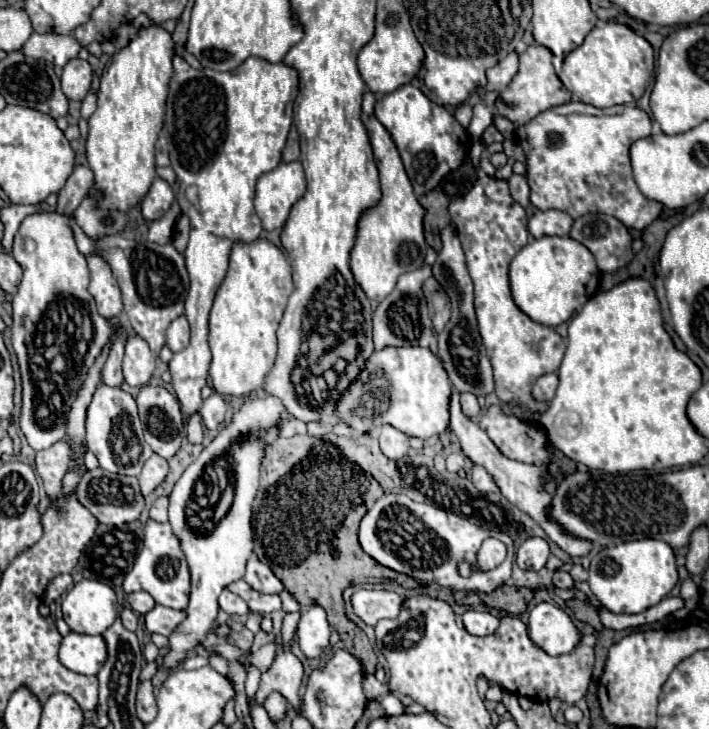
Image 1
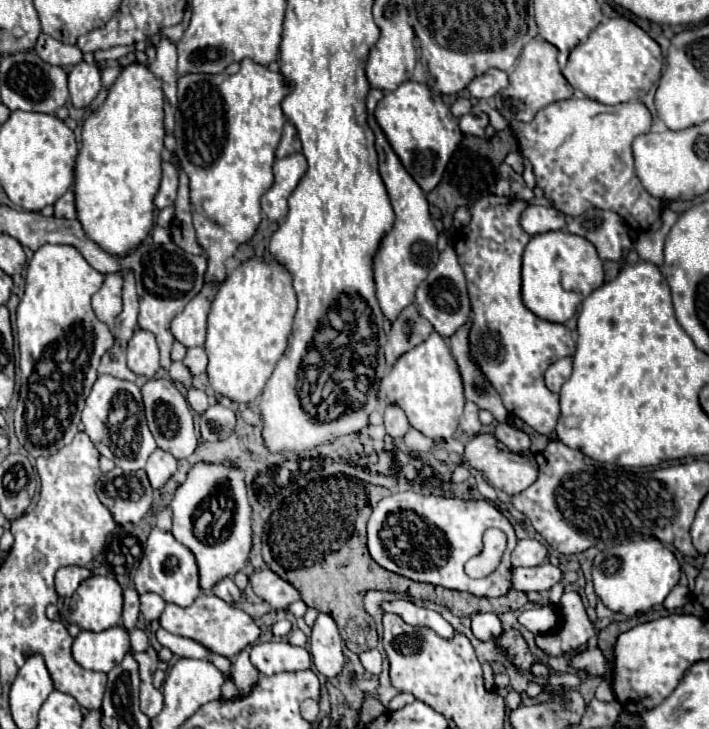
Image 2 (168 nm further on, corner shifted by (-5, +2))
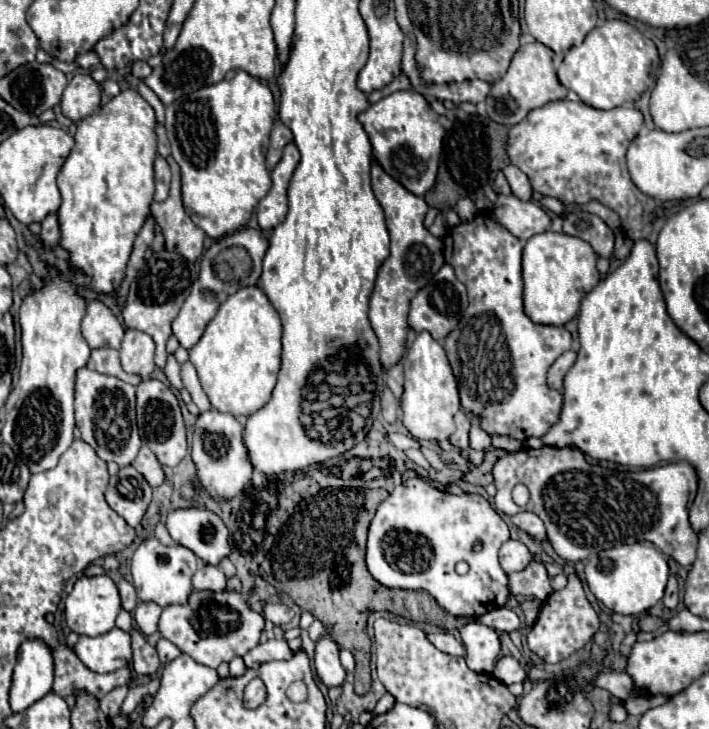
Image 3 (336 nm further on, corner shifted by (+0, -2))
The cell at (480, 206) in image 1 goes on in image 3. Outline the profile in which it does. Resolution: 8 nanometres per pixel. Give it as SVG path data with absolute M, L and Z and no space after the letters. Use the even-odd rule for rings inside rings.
M478 215L474 223L456 225L444 239L444 259L454 267L456 277L466 285L468 291L468 311L458 327L444 339L444 349L448 349L448 361L452 365L454 377L458 381L462 407L466 413L478 415L480 427L494 435L512 435L520 441L528 437L540 437L558 421L562 409L562 393L546 385L546 371L550 365L572 347L572 335L564 327L536 325L526 317L522 309L522 275L520 257L524 243L514 237L506 227L502 227L492 215Z

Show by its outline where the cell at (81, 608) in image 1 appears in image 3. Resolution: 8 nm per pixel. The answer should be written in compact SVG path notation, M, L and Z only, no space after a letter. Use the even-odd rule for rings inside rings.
M98 575L98 577L80 577L74 583L74 589L66 597L64 605L64 617L66 625L78 633L78 635L88 635L88 637L98 637L114 629L116 615L120 613L120 595L116 583L108 575Z

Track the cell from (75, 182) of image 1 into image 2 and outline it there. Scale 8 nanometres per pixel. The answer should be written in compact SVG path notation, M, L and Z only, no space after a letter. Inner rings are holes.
M67 191L63 197L59 197L53 207L55 207L55 217L59 217L59 219L73 219L77 215L75 213L73 191Z

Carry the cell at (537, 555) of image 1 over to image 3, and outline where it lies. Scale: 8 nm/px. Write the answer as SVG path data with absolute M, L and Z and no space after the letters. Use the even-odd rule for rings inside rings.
M506 541L500 549L500 565L506 573L514 573L514 571L522 571L530 561L534 559L532 551L520 543L520 541Z

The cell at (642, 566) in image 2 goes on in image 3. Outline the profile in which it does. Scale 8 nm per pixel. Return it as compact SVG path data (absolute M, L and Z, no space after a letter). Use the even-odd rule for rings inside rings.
M640 543L620 545L590 557L586 563L586 581L590 591L602 601L610 611L620 615L638 615L654 607L662 597L668 583L668 561L654 549Z

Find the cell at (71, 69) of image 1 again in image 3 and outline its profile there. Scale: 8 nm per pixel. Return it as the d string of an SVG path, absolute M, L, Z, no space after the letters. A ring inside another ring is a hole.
M76 73L62 93L62 113L82 121L100 107L100 85L88 73Z

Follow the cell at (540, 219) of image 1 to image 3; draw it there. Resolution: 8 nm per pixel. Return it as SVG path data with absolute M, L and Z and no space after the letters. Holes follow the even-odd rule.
M498 195L494 215L510 233L522 241L530 239L536 233L548 231L552 225L548 213L540 205L534 205L532 201L520 201L514 195Z

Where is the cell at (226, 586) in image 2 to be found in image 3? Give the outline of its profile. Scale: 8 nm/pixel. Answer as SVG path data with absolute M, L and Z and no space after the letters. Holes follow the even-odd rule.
M198 565L198 571L192 577L192 585L198 591L212 591L212 593L222 593L226 589L226 577L220 571L220 567L212 565Z

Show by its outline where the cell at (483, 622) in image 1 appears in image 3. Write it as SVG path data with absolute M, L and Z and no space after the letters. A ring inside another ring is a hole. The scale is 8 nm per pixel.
M472 621L462 629L462 643L466 647L466 663L476 673L490 675L494 661L500 655L498 633L480 621Z

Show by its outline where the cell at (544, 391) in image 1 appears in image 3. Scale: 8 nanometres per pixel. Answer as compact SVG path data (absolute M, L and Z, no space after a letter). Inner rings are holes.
M566 351L566 353L562 353L556 361L554 361L554 365L550 367L550 371L548 371L548 385L552 387L552 389L562 389L562 379L564 379L564 375L570 371L570 367L574 365L574 361L576 361L576 353L574 351Z

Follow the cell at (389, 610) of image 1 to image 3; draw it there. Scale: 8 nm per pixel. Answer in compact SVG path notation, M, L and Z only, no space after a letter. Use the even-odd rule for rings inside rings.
M438 631L438 633L428 633L428 641L450 655L464 655L464 645L460 641L456 641L448 631Z

